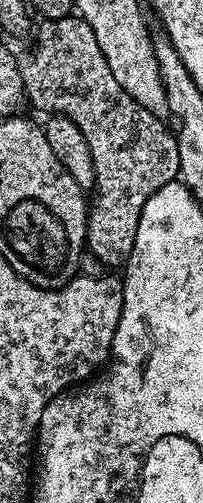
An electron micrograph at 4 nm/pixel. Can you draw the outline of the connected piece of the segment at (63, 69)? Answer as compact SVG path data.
M52 18L40 21L38 26L34 31L35 47L31 54L18 59L26 97L30 101L32 98L35 102L44 102L45 105L52 106L52 111L71 118L73 124L77 124L77 128L81 128L81 133L85 135L89 152L93 156L95 172L95 199L92 197L89 202L86 249L97 256L104 267L122 267L133 252L133 244L137 240L137 224L149 196L179 178L178 137L173 133L172 127L170 130L166 126L168 123L164 119L149 112L149 108L141 108L141 104L137 104L137 100L133 100L133 96L129 96L129 92L117 84L113 72L109 72L109 64L105 64L105 56L101 56L97 36L93 36L93 28L89 28L84 18Z

